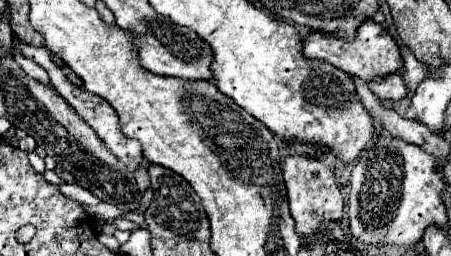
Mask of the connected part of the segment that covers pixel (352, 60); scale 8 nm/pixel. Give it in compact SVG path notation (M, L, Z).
M364 20L358 30L354 40L342 40L338 34L324 34L324 32L312 32L304 38L304 56L308 58L320 58L350 76L358 76L366 82L370 82L374 76L386 76L402 68L402 58L400 50L394 42L394 38L384 30L382 24L374 20Z

